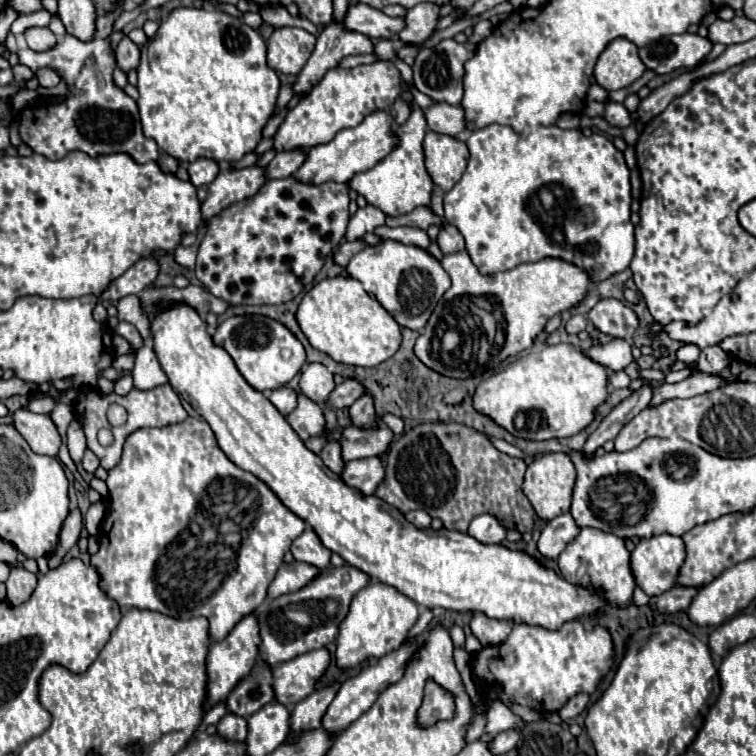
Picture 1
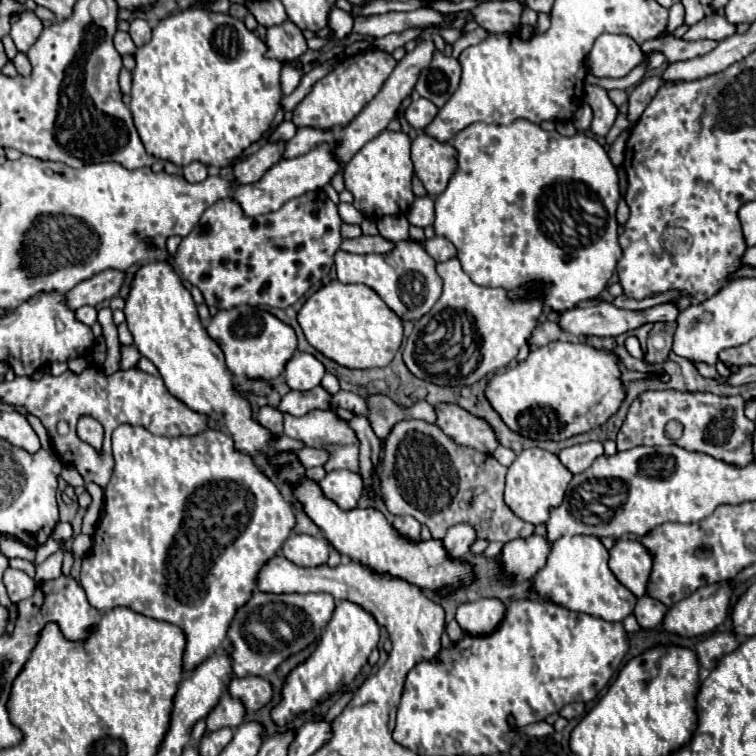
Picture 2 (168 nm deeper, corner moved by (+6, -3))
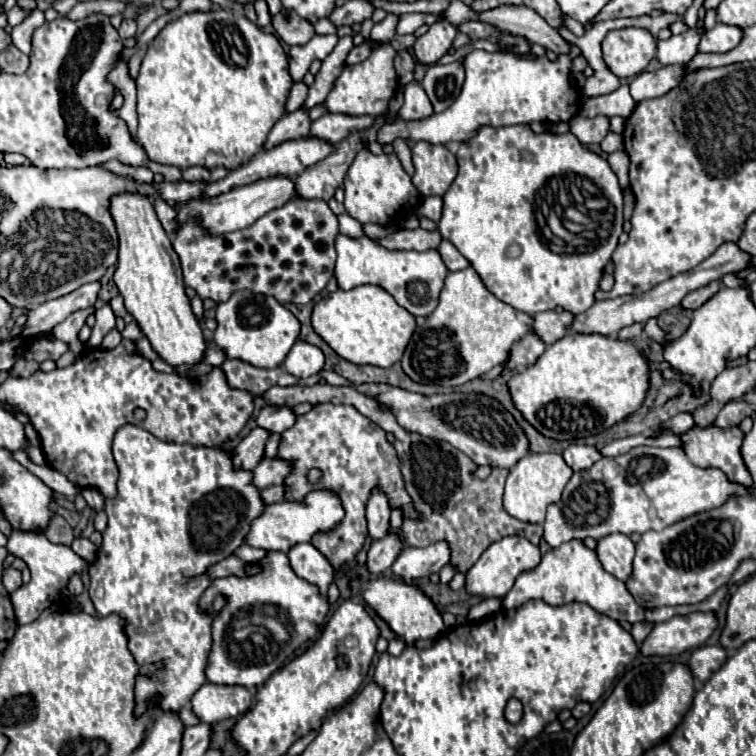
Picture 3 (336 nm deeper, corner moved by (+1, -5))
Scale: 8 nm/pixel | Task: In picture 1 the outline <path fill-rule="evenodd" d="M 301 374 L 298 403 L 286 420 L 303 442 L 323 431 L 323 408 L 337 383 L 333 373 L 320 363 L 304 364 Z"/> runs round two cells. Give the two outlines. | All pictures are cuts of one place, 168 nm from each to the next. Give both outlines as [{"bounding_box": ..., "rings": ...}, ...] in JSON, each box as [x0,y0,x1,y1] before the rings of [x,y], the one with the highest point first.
[{"bounding_box":[300,363,334,408],"rings":[[[320,363],[304,364],[301,370],[300,389],[303,395],[317,403],[320,408],[327,406],[331,391],[334,391],[334,375]]]},{"bounding_box":[286,392,325,442],"rings":[[[302,392],[298,397],[296,408],[286,416],[286,420],[302,442],[308,441],[308,437],[318,435],[325,426],[323,408],[308,399]]]}]

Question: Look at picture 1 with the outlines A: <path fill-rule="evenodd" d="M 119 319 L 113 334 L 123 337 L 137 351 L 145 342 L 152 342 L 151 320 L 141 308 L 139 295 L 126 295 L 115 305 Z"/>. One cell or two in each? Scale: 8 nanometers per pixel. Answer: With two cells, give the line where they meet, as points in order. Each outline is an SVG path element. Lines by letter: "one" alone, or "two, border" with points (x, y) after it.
A: two, border (119, 321), (125, 320), (129, 322), (145, 341)

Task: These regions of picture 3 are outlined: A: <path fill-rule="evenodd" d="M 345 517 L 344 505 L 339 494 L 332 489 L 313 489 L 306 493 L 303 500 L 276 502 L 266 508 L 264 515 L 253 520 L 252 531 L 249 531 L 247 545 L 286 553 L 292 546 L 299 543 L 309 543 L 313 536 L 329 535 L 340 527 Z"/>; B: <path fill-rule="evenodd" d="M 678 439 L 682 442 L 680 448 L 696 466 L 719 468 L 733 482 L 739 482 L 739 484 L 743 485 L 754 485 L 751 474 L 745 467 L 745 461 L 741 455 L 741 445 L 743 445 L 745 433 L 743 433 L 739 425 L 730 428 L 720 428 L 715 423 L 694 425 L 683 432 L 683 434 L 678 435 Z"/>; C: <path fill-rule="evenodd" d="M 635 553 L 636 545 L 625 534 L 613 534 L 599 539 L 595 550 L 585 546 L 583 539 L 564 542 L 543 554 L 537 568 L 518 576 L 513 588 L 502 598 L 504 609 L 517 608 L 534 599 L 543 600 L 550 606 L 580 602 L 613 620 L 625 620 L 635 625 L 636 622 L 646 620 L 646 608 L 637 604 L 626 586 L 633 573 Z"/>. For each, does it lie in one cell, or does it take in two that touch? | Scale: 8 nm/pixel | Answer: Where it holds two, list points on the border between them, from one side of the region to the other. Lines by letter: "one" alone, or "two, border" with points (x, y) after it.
A: one
B: one
C: two, border (595, 550), (600, 564), (607, 571), (625, 582)

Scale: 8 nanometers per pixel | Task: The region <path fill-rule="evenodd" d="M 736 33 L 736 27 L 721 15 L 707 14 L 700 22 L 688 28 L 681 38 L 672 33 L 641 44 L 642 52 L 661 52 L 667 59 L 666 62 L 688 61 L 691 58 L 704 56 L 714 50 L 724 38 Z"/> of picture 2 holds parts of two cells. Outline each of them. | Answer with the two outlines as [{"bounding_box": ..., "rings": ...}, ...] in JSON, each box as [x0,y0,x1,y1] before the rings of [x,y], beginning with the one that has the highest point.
[{"bounding_box":[682,13,736,43],"rings":[[[709,13],[700,22],[690,26],[682,39],[685,41],[713,39],[720,43],[724,38],[731,37],[735,33],[736,27],[728,22],[726,17]]]},{"bounding_box":[641,33,718,62],"rings":[[[672,33],[653,40],[648,40],[641,44],[642,52],[661,52],[667,59],[666,62],[688,61],[691,58],[704,56],[718,46],[718,42],[713,39],[703,39],[695,41],[685,41],[677,38]]]}]

